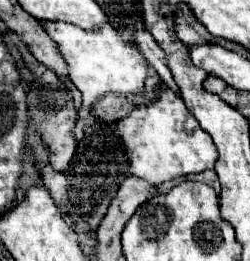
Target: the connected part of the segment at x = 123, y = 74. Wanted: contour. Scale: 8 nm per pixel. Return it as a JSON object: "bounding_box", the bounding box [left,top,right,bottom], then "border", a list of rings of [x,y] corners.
{"bounding_box":[44,23,148,143],"border":[[[46,23],[44,29],[52,37],[52,41],[58,43],[60,53],[64,55],[64,59],[70,67],[72,83],[82,93],[82,107],[78,112],[74,128],[74,137],[77,143],[80,143],[84,138],[84,120],[90,115],[88,111],[90,105],[98,97],[104,97],[106,93],[118,93],[118,95],[144,93],[144,81],[148,79],[148,61],[140,53],[140,49],[136,49],[132,43],[124,41],[112,25],[104,25],[102,31],[98,31],[98,33],[88,33],[70,23]]]}

